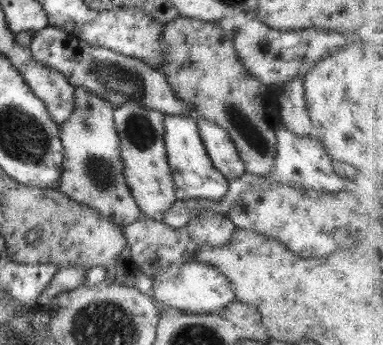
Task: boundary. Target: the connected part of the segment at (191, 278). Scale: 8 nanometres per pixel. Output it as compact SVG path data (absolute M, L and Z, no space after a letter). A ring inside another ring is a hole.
M195 260L184 262L174 269L158 270L151 277L154 298L167 308L174 308L188 314L214 312L235 300L233 287L225 276L207 262Z

